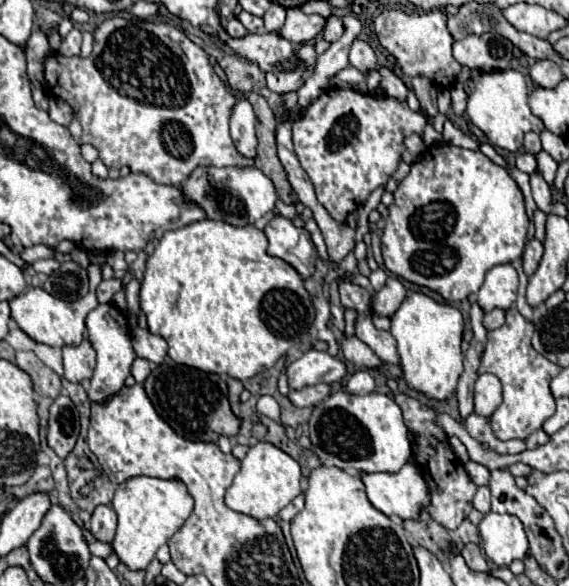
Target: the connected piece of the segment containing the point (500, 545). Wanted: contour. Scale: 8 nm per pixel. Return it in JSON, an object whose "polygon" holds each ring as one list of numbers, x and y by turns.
{"polygon":[[489,511,479,523,479,533,487,557,499,567,507,567,513,559,525,559,529,553,523,523,515,515]]}

